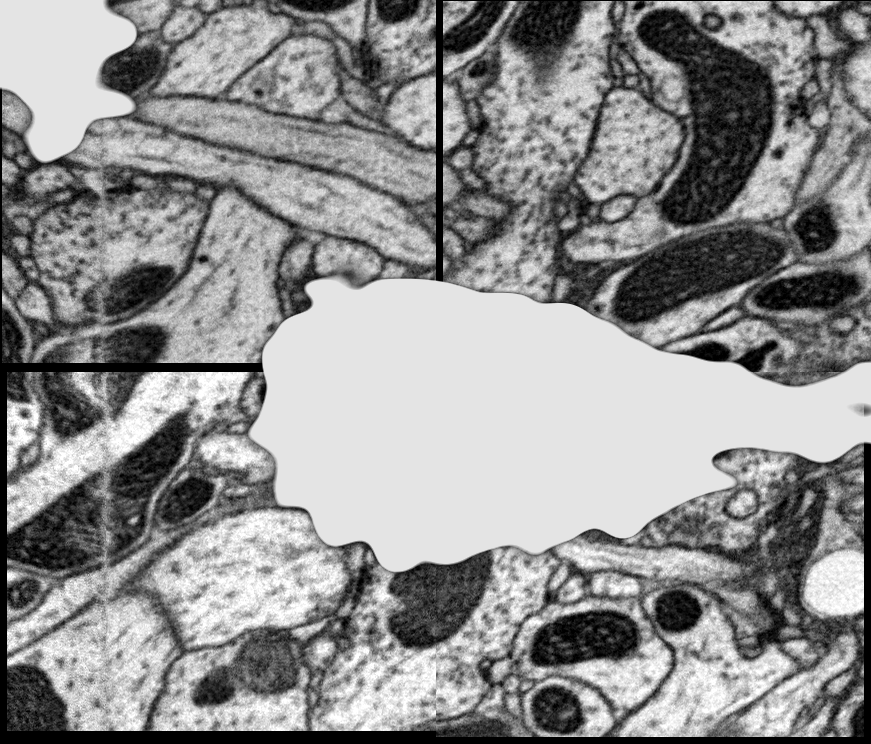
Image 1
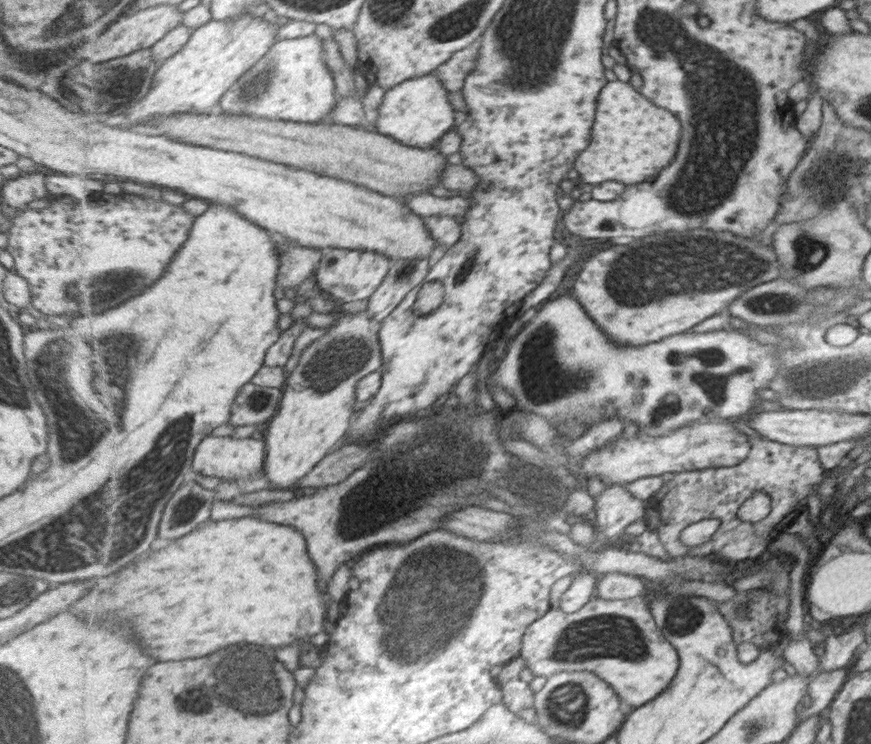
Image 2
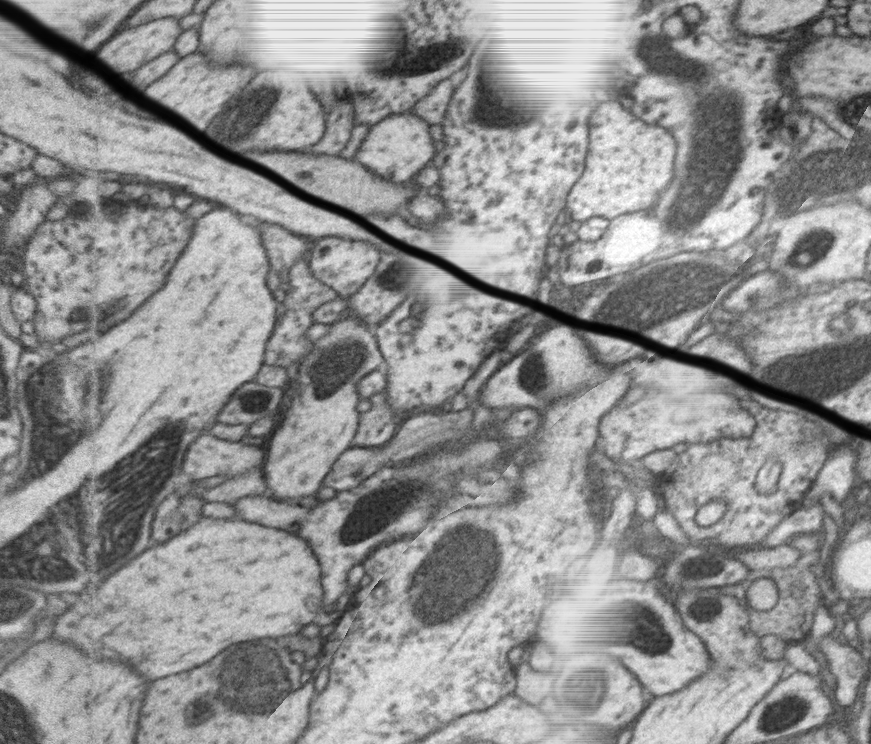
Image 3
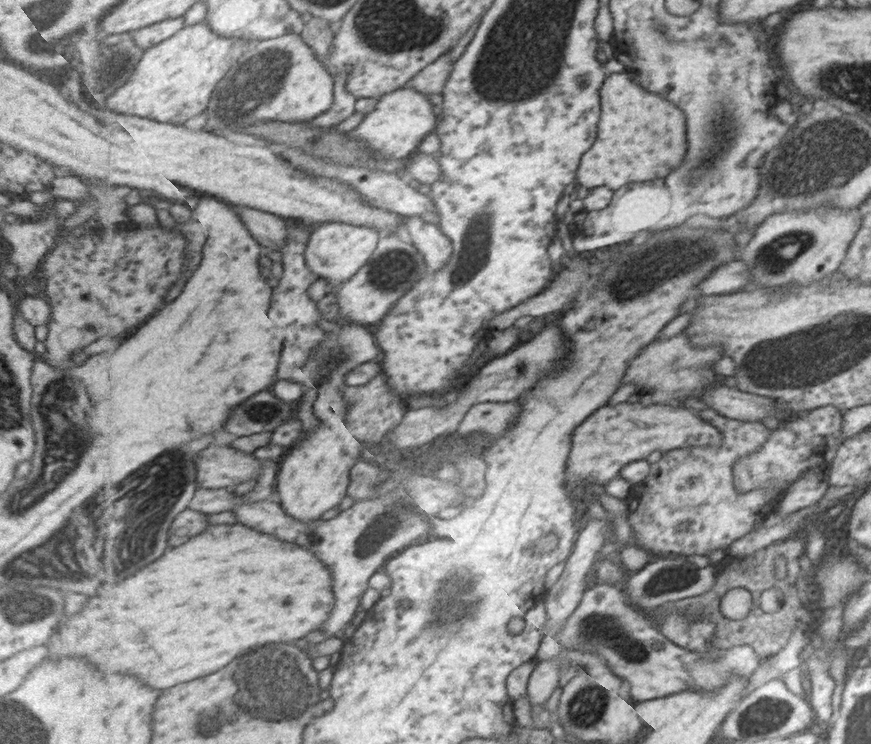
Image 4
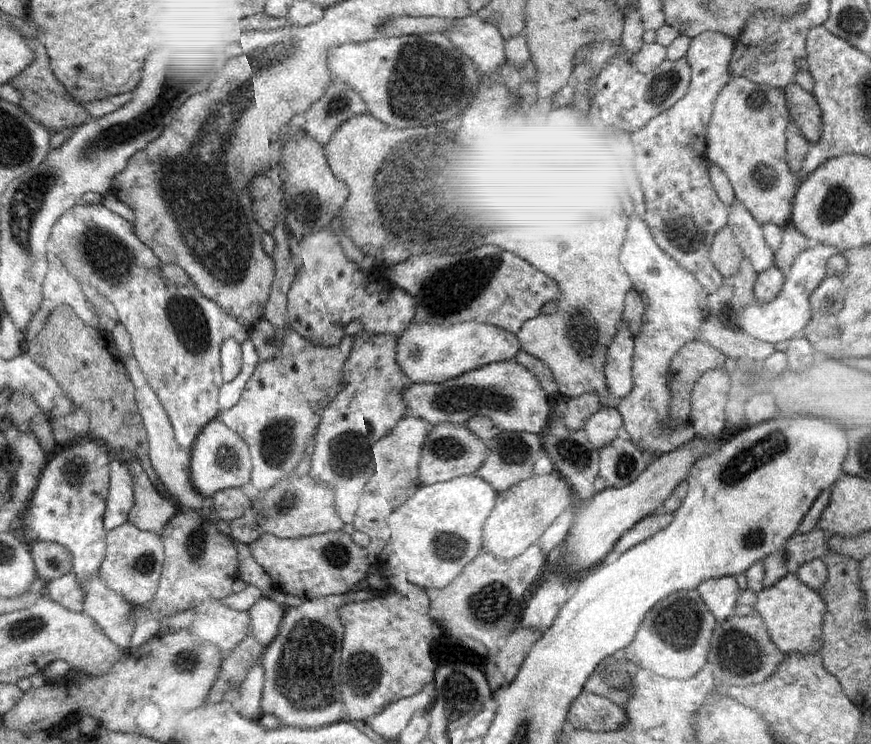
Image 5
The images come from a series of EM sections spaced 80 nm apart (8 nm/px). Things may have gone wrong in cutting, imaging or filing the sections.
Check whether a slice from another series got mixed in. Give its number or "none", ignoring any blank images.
5

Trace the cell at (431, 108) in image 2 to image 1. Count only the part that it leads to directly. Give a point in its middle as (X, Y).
(428, 112)

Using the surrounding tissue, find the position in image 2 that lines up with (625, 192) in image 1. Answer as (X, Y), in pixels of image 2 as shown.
(617, 177)

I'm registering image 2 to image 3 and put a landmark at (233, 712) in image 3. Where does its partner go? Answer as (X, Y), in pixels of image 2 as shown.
(227, 711)

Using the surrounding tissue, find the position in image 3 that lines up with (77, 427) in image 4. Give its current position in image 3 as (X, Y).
(61, 417)

